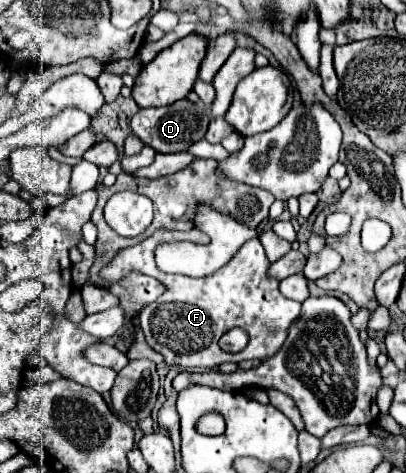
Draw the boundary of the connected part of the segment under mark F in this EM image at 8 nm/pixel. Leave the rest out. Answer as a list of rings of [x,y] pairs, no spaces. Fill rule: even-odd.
[[[159,230],[151,238],[143,240],[137,246],[129,246],[119,250],[109,264],[105,264],[99,276],[105,284],[111,284],[124,278],[129,272],[139,272],[159,280],[165,286],[165,292],[157,298],[157,302],[145,306],[139,314],[141,330],[145,334],[147,344],[159,352],[167,364],[177,364],[183,368],[215,368],[223,362],[241,362],[249,358],[271,358],[285,342],[289,326],[301,312],[301,304],[285,298],[279,292],[279,282],[267,278],[265,270],[269,268],[269,260],[259,238],[247,240],[239,252],[217,272],[205,278],[189,278],[189,276],[173,276],[165,274],[155,266],[153,250],[161,242],[179,242],[189,240],[198,244],[207,244],[208,236],[199,230],[189,232],[169,232]],[[241,326],[249,332],[249,344],[239,354],[229,354],[219,348],[219,338],[229,328]]]

